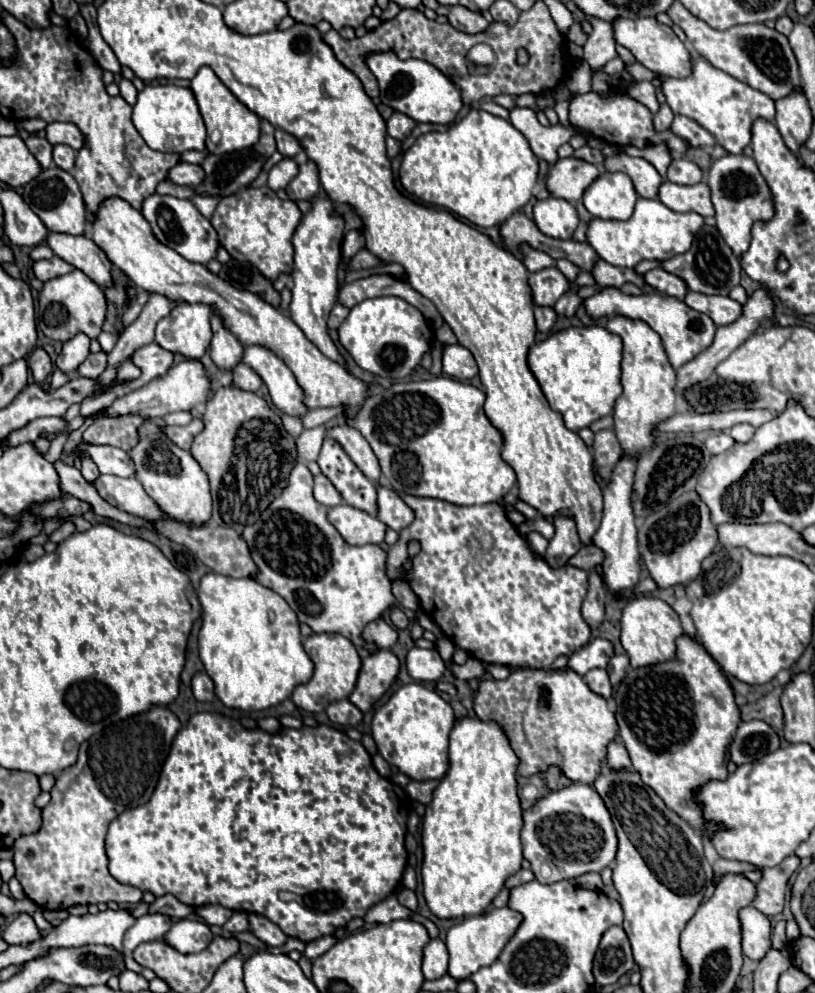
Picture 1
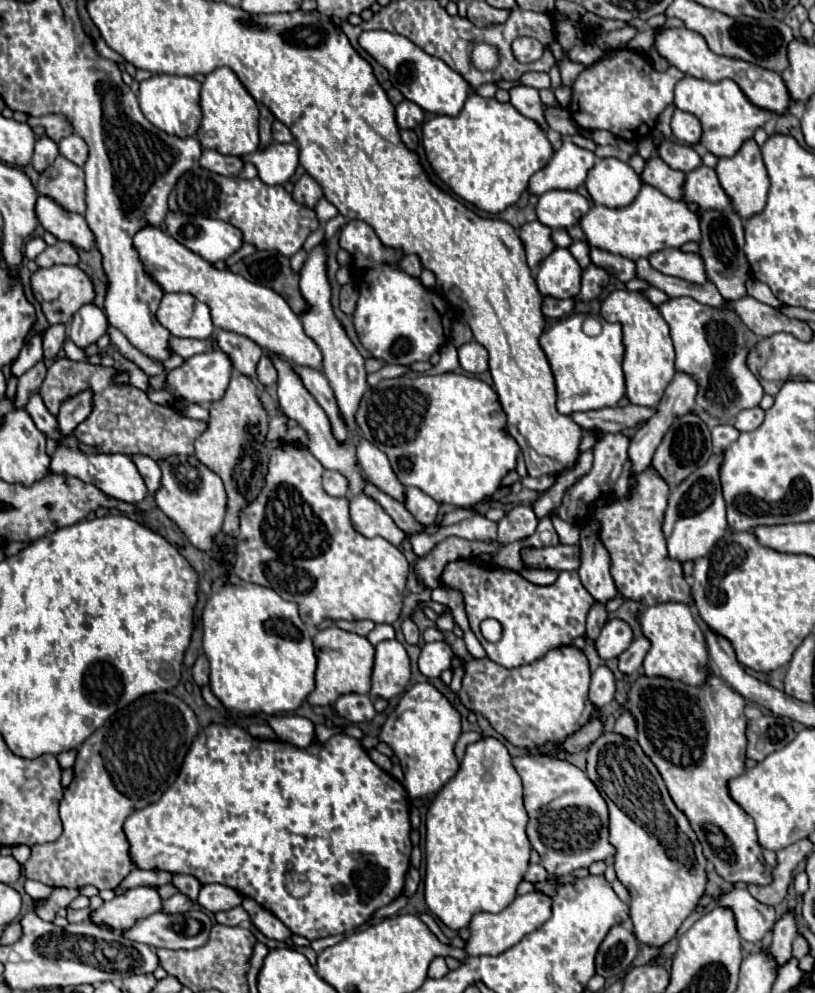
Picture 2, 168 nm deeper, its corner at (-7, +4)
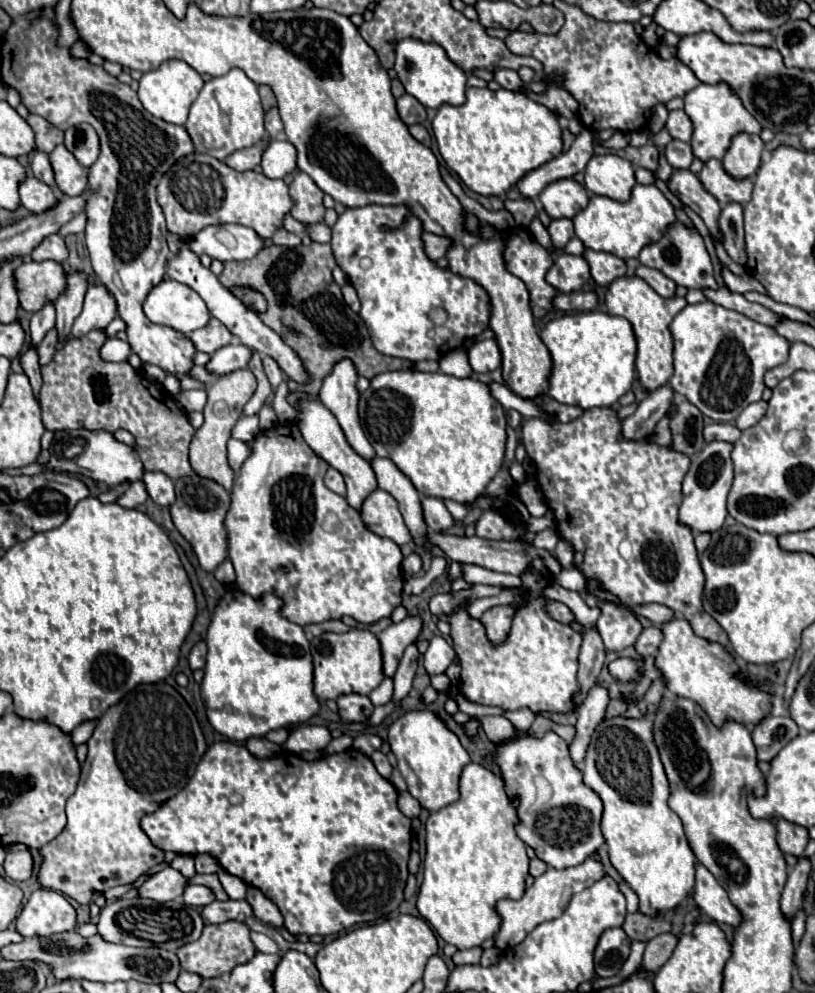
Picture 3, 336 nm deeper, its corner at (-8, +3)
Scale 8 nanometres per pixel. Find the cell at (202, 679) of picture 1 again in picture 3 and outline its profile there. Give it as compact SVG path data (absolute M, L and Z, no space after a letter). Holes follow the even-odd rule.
M198 641L198 643L192 647L192 651L190 651L190 655L188 655L188 661L190 661L192 671L204 667L204 663L206 663L206 643L204 643L204 641Z

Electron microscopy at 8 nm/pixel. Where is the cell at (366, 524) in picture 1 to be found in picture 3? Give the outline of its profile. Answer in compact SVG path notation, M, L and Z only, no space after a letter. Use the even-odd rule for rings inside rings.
M376 489L362 505L362 519L366 521L368 529L372 529L380 537L388 537L398 545L404 545L412 541L408 527L404 525L404 519L398 511L396 499L382 491Z

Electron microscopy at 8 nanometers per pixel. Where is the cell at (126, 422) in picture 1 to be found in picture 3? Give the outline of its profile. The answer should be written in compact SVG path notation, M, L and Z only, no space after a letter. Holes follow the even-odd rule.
M94 329L84 337L68 337L64 347L54 353L54 359L42 367L42 389L40 389L40 405L42 405L42 421L44 427L50 429L106 429L118 431L126 429L136 437L136 451L144 463L146 471L160 471L170 479L188 477L192 467L188 463L188 443L194 435L194 427L188 423L186 415L176 405L176 399L164 393L162 385L144 379L144 375L134 369L130 363L110 363L100 357L102 345L108 341L106 329Z

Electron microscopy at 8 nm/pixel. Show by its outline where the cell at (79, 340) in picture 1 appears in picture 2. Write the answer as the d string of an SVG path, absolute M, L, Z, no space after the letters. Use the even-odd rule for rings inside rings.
M95 304L83 306L69 324L69 338L79 348L95 344L105 332L107 332L107 318Z

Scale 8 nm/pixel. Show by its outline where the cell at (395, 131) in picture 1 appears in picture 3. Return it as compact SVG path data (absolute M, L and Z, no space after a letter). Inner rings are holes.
M404 93L398 101L398 115L406 125L414 125L414 123L426 123L426 107L412 95Z

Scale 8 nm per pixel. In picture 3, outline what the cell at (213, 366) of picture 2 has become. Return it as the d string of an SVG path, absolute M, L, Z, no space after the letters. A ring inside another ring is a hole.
M238 343L238 345L226 345L224 349L218 349L216 353L212 353L212 359L208 363L208 369L216 375L224 375L236 369L244 369L248 365L252 357L252 349L248 349L246 345Z

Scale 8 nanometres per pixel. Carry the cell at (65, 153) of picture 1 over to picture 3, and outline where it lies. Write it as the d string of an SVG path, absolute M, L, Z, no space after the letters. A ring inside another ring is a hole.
M80 123L80 125L70 127L66 131L64 145L80 161L82 167L90 167L98 159L98 155L100 155L98 133L88 123Z

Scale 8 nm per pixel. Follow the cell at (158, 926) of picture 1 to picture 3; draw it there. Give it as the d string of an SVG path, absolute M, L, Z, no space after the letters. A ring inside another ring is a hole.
M188 885L184 891L184 903L194 907L204 907L214 901L214 893L206 885Z

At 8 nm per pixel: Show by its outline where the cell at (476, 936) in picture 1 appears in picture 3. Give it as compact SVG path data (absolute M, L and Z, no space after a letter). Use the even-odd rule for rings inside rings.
M588 857L588 861L584 861L580 865L574 865L574 867L568 867L568 869L552 869L552 867L548 867L546 873L542 873L540 877L534 879L532 887L526 889L526 893L522 895L522 899L518 899L518 901L514 901L514 899L502 899L496 905L496 909L498 909L500 917L502 917L502 927L500 927L500 931L498 931L496 939L494 939L496 947L498 949L510 949L510 947L522 943L524 937L536 925L560 917L564 913L562 909L568 907L568 901L570 901L570 897L572 897L574 891L582 891L582 889L590 887L592 883L600 881L604 875L606 875L606 871L604 871L602 861L598 861L594 857Z

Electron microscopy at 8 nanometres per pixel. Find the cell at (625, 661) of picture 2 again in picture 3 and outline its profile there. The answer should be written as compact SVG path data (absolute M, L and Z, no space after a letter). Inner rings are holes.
M652 625L648 629L644 629L636 641L636 651L640 653L640 657L650 657L650 655L656 655L656 649L660 647L662 643L662 633L660 633L660 627Z

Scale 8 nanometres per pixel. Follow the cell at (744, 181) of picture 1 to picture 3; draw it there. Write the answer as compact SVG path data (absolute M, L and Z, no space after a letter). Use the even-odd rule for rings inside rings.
M738 133L736 137L732 137L728 153L722 159L724 169L736 179L754 175L760 165L762 149L764 149L764 143L758 135Z

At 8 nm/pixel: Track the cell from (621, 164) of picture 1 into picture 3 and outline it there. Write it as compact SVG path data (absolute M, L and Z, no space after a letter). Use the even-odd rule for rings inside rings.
M676 171L672 175L672 181L668 183L668 189L682 201L686 203L692 211L696 211L706 227L710 229L712 237L720 239L720 225L718 225L718 215L720 215L720 205L714 195L710 195L700 179L690 173L690 171Z

